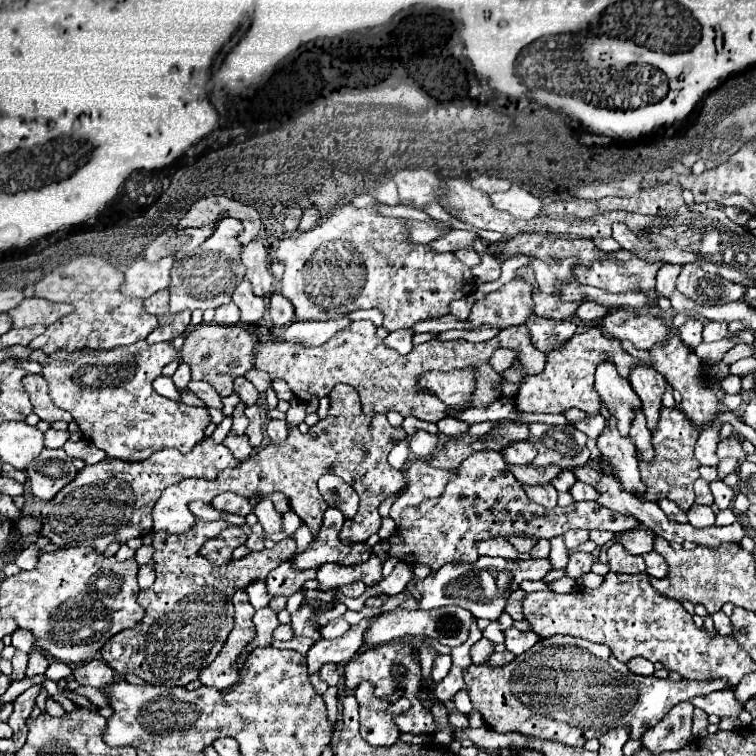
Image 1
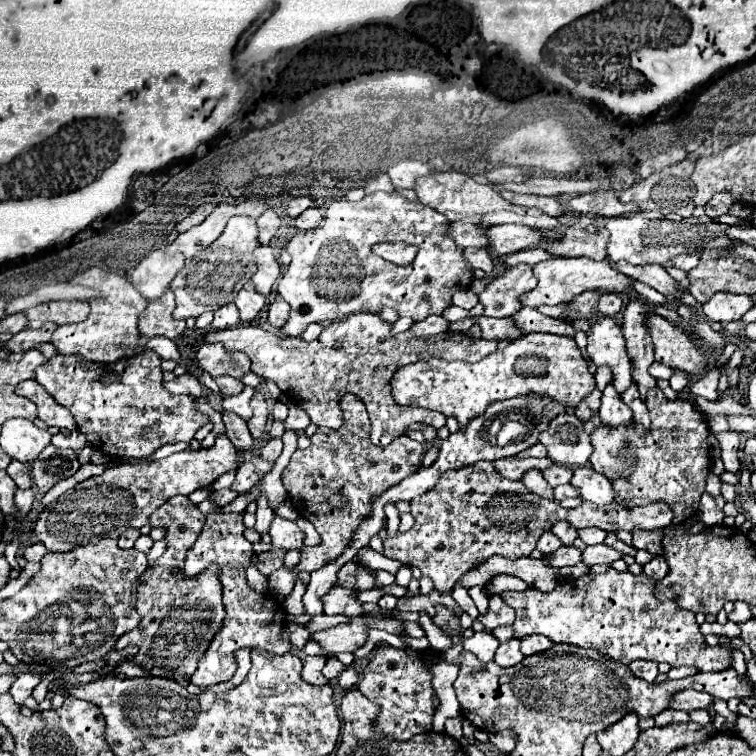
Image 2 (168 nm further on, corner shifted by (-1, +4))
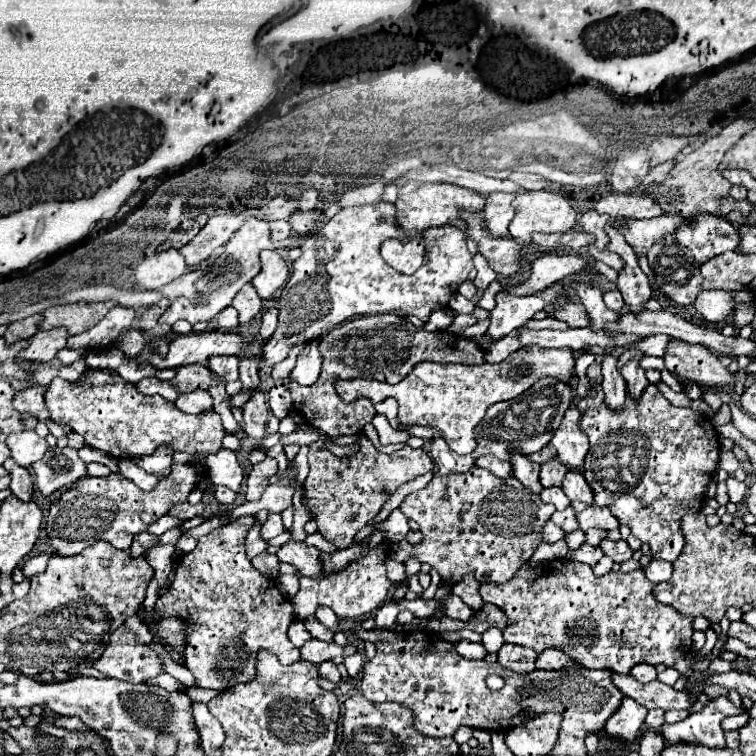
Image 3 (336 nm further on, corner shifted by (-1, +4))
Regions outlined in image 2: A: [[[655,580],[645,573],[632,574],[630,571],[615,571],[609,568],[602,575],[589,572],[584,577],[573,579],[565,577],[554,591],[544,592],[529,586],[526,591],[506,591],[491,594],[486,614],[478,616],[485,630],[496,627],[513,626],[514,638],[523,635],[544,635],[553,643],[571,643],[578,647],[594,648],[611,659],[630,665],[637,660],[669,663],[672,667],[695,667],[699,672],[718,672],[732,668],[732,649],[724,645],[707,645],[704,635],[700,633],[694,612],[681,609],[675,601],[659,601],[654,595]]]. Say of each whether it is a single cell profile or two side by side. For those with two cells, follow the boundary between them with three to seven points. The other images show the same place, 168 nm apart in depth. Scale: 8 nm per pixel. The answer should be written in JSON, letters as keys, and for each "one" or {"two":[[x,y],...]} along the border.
{"A":{"two":[[502,594],[501,596],[505,602],[514,611],[513,625]]}}

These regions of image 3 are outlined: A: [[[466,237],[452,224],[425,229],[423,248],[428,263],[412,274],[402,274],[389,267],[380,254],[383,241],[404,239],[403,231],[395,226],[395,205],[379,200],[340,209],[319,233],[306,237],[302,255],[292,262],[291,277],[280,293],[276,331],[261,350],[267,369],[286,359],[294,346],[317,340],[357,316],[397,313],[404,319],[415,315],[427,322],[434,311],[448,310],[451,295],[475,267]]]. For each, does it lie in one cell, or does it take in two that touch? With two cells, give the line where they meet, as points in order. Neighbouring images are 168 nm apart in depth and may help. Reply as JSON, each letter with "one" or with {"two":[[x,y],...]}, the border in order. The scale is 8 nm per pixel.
{"A":"one"}

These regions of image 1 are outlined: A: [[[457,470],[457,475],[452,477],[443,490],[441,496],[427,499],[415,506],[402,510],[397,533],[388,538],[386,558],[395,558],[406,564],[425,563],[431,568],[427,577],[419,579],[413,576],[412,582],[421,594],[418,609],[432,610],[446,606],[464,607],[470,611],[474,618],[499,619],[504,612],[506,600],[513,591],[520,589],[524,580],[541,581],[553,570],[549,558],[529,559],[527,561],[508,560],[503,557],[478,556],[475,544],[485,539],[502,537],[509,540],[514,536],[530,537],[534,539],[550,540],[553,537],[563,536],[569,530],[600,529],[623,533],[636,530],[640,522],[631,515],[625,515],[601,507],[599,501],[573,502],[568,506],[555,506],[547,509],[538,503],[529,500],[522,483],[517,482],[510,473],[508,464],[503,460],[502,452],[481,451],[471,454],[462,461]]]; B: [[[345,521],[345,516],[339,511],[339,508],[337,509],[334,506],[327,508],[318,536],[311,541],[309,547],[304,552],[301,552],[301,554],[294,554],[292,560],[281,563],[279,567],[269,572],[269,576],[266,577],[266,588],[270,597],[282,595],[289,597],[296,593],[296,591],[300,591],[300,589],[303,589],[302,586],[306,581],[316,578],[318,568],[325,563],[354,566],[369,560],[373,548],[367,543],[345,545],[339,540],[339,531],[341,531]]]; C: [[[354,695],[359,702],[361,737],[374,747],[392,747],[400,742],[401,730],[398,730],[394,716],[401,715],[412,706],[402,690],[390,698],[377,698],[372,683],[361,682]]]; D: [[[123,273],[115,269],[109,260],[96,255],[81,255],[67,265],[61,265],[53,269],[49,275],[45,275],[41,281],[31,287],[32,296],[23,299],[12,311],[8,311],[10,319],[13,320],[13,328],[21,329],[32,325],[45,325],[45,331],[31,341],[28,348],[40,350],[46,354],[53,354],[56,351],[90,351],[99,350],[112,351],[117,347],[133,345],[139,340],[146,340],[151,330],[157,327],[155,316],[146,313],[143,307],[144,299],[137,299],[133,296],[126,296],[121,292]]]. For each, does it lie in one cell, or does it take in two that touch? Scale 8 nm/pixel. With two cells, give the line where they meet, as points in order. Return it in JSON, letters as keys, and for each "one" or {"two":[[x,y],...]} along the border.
{"A":{"two":[[478,556],[474,563],[448,562],[430,574]]},"B":{"two":[[292,560],[291,564],[298,569],[317,568]]},"C":"one","D":{"two":[[32,296],[35,295],[55,302],[69,303],[73,307],[72,312],[46,326]]}}

